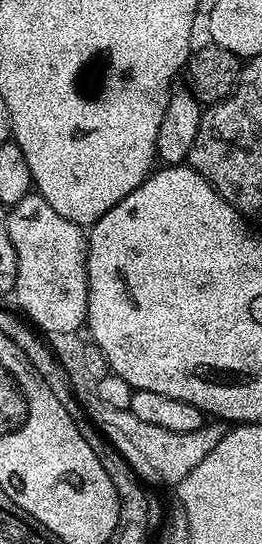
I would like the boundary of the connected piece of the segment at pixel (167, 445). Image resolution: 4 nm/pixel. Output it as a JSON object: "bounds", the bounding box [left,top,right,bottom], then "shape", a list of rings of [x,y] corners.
{"bounds":[85,395,225,487],"shape":[[[94,395],[86,398],[85,408],[91,424],[131,464],[135,476],[148,486],[178,487],[185,475],[189,475],[189,471],[193,471],[193,467],[197,467],[197,463],[201,463],[201,459],[205,459],[205,455],[209,455],[209,451],[213,451],[217,443],[221,443],[225,432],[224,426],[219,423],[204,423],[197,427],[197,431],[169,431],[166,427],[157,427],[153,423],[137,419],[137,415],[133,415],[130,409],[108,407]]]}

